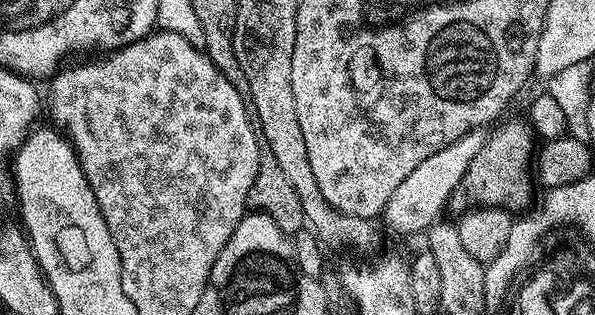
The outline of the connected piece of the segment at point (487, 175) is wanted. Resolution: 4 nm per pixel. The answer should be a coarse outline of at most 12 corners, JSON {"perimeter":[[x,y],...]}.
{"perimeter":[[505,120],[472,158],[460,192],[514,214],[532,204],[536,136]]}

